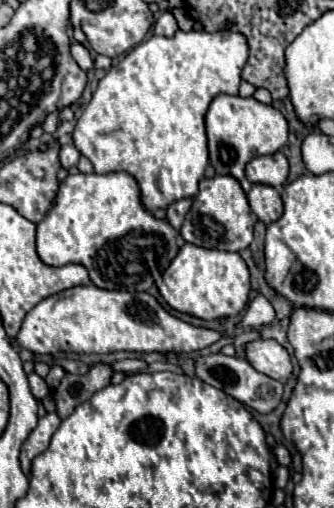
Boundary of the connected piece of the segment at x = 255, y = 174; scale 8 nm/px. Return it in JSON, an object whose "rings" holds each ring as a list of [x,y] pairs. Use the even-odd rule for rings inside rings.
{"rings":[[[281,152],[269,156],[257,156],[245,168],[245,176],[253,184],[267,184],[273,188],[281,188],[289,176],[289,162]]]}

